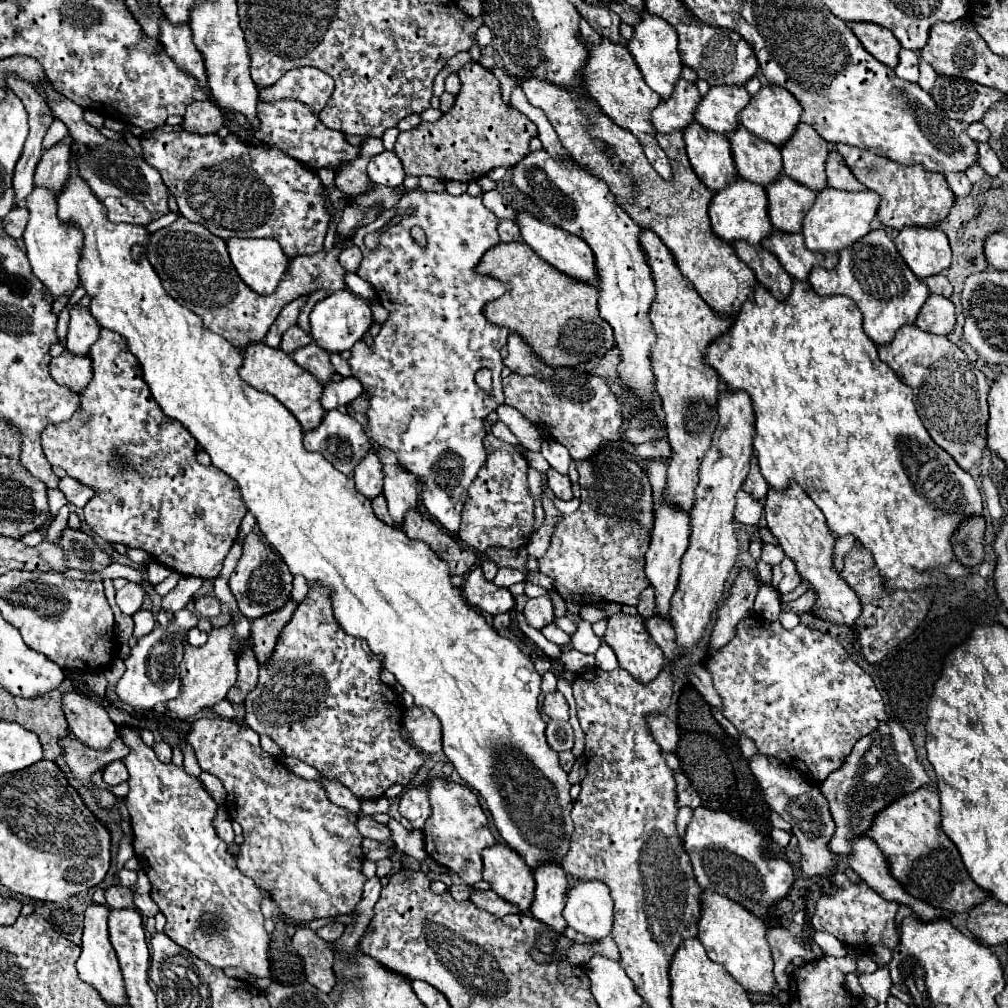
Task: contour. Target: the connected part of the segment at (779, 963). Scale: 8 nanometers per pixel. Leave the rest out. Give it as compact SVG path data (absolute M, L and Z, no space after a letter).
M769 927L767 929L767 941L774 960L774 975L777 975L777 983L779 983L780 991L789 990L789 979L787 978L786 968L792 963L795 957L803 957L805 962L815 959L812 951L806 949L797 941L793 941L793 937L789 935L789 931L785 931L783 927Z

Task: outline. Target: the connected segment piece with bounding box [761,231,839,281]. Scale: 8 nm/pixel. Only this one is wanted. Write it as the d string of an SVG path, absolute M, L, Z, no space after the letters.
M773 231L773 235L769 235L769 239L765 239L765 243L761 243L763 249L771 251L781 267L799 281L805 281L811 273L813 267L825 267L825 269L833 269L839 263L837 255L817 255L813 251L809 251L805 247L803 235L789 235L789 233L781 233L781 231Z

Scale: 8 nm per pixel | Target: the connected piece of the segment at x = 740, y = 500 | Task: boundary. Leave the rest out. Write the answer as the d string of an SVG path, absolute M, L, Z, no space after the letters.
M739 491L737 493L737 505L735 505L735 519L745 525L757 525L763 513L763 505L755 501L749 493Z

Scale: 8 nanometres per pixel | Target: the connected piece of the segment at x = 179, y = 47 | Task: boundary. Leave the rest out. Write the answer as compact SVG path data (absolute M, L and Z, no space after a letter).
M161 19L161 43L167 55L179 65L181 71L193 75L201 89L209 89L205 59L193 43L189 27L173 27L167 19Z

